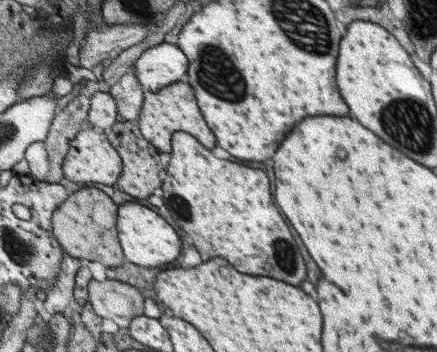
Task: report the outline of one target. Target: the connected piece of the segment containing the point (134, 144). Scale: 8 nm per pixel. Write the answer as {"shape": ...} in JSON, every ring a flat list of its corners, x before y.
{"shape":[[120,119,115,126,111,127,108,138,123,156,123,176,119,179,117,187,136,199,147,199,151,194,159,193,166,172,165,166,161,164,161,151,143,136,140,123]]}

